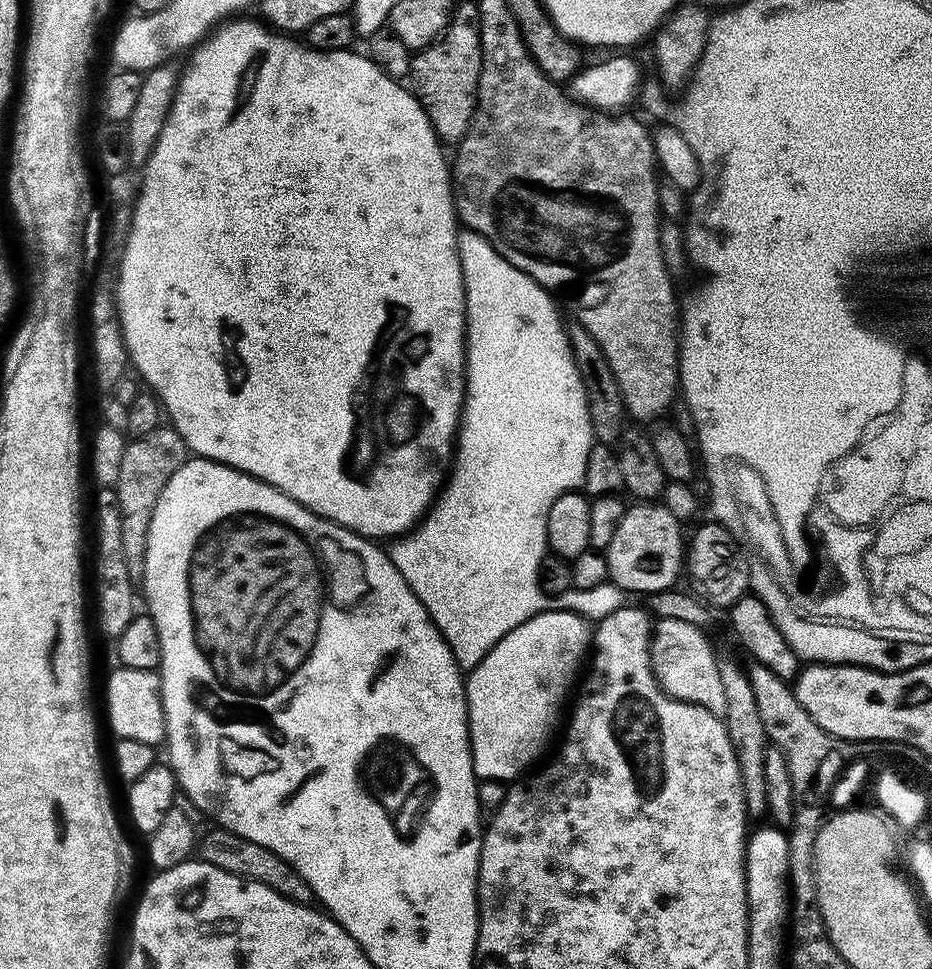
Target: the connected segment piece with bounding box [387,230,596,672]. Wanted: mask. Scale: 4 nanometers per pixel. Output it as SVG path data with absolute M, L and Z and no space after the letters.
M467 230L461 231L456 238L456 246L460 249L461 253L468 254L468 251L473 248L472 257L465 259L463 261L464 266L464 311L467 314L467 326L465 328L465 352L467 354L467 362L465 364L465 393L464 393L464 410L460 418L460 426L457 429L457 445L454 449L453 465L450 469L449 477L445 483L444 488L441 489L440 495L436 499L436 503L432 505L428 510L427 516L412 529L411 532L393 539L391 541L392 548L387 549L388 556L394 562L394 566L398 566L398 574L402 574L402 578L406 578L406 586L410 586L410 590L414 590L414 594L418 594L418 598L422 602L422 606L426 606L426 610L430 614L430 618L438 626L438 630L444 636L445 642L447 642L452 647L453 654L456 655L456 661L458 662L460 668L463 671L471 671L476 667L476 664L482 660L482 658L487 654L494 645L497 644L509 633L510 630L516 629L517 626L521 625L522 622L528 621L532 616L536 616L538 613L547 611L549 609L550 600L547 593L541 590L540 584L540 568L541 563L544 560L548 552L547 542L548 542L548 524L549 524L549 514L550 507L554 504L554 499L566 493L568 491L575 491L579 489L584 482L586 464L589 460L589 452L592 446L595 444L596 439L593 434L593 427L590 426L590 416L589 416L589 406L587 394L584 390L584 384L580 380L579 368L575 364L574 354L572 353L571 344L568 341L568 330L565 321L560 321L560 312L556 309L557 301L554 299L553 293L549 292L548 289L542 287L539 282L535 280L534 277L525 274L524 271L518 270L517 267L511 266L508 260L499 255L496 251L492 249L492 243L485 238L485 236L479 236L477 232L470 232Z

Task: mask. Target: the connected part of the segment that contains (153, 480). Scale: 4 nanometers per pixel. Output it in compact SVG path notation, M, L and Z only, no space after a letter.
M161 426L150 434L129 439L124 445L122 466L118 469L118 478L114 485L116 505L120 508L122 522L122 554L128 563L130 574L134 578L143 577L146 546L150 522L154 518L154 506L174 470L189 459L190 449L179 432L171 426Z

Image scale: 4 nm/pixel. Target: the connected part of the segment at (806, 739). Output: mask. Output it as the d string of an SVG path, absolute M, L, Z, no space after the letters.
M755 662L747 665L750 686L754 686L754 699L758 702L758 710L762 717L762 726L766 726L769 741L777 748L783 748L784 757L792 771L792 785L794 788L804 788L808 784L808 776L816 769L816 764L824 760L824 752L828 752L829 732L822 730L806 710L802 710L802 702L798 702L795 691L789 681L778 678L770 670Z

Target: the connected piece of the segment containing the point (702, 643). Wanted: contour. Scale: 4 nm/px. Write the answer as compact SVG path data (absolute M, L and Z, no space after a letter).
M678 618L657 619L652 642L652 669L665 696L687 704L697 704L710 710L710 714L723 718L726 714L726 698L722 695L722 682L718 678L718 652L712 649L711 642L704 634L704 628Z

